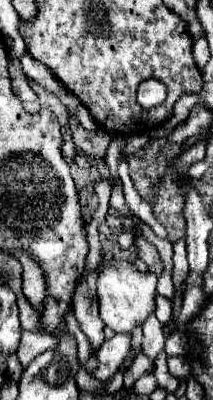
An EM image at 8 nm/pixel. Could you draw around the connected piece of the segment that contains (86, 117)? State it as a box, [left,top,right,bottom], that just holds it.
[74,106,98,130]

